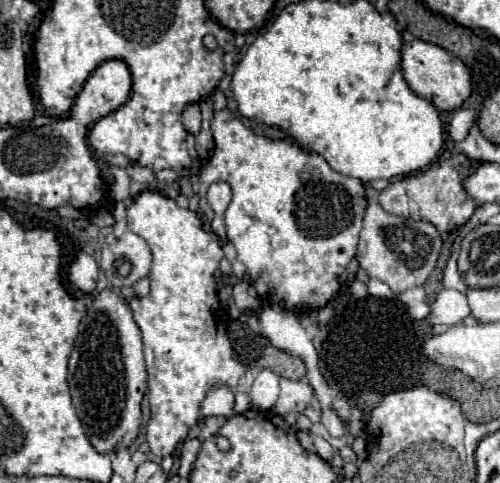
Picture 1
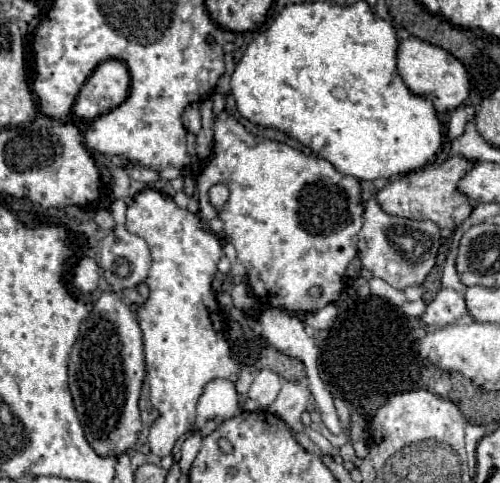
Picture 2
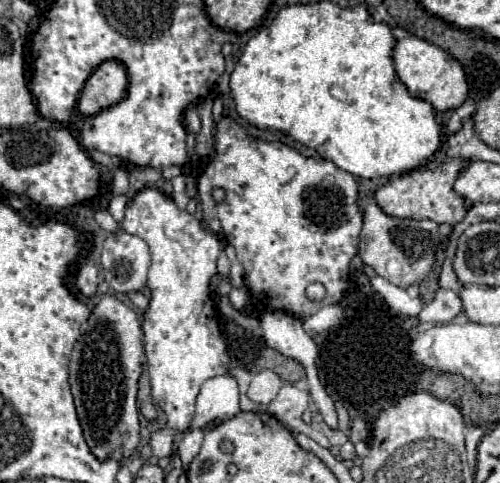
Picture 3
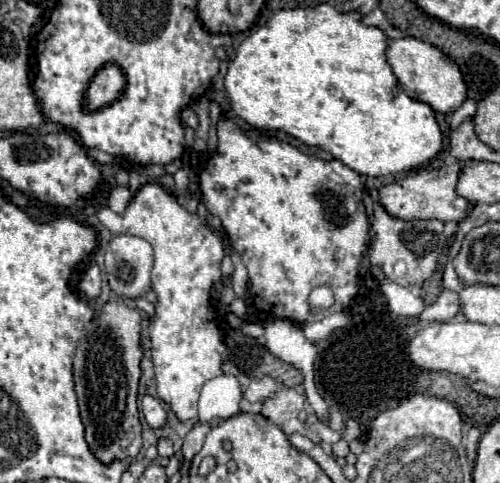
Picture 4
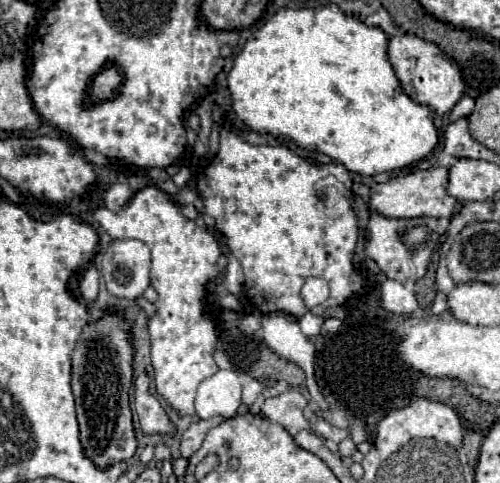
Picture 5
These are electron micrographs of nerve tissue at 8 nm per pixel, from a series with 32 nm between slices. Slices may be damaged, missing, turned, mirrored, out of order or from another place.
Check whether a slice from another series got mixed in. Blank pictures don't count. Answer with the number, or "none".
none

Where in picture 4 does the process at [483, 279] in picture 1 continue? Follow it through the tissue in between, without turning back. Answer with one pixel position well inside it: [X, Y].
[493, 254]

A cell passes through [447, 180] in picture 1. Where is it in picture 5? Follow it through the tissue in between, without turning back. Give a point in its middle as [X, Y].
[422, 194]

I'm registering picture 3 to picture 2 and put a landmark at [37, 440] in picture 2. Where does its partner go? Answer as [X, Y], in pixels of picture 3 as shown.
[37, 440]

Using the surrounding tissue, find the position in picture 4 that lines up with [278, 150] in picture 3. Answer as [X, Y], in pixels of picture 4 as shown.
[280, 147]

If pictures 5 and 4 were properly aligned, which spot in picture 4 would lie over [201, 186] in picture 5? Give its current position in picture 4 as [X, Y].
[202, 181]

